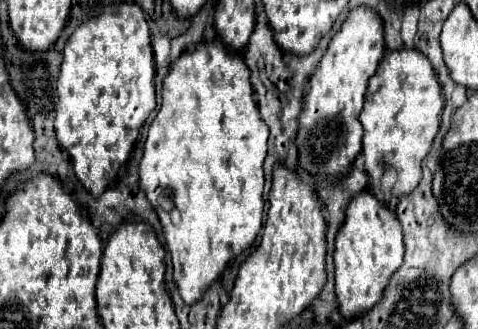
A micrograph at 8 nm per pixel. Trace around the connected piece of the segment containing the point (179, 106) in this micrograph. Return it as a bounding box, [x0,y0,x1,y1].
[139,38,269,304]

